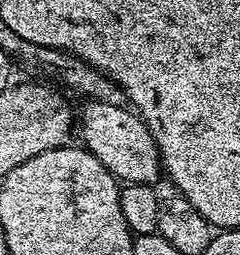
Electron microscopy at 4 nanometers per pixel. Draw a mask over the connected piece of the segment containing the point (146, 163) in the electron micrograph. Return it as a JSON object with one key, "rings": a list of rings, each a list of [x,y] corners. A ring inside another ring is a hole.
{"rings":[[[86,100],[84,104],[85,106],[79,109],[80,144],[88,149],[91,155],[95,155],[95,159],[99,159],[99,163],[103,163],[103,167],[107,167],[107,171],[111,171],[111,175],[116,177],[118,182],[130,185],[156,186],[157,180],[163,177],[163,166],[157,144],[151,135],[151,131],[145,126],[145,120],[132,108],[125,105],[112,105],[111,103],[91,100]]]}

